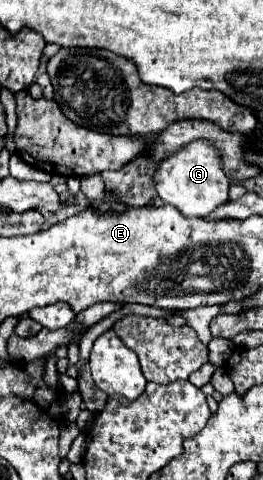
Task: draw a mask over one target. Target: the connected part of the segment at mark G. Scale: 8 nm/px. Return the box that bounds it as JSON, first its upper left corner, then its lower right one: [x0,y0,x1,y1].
[154,141,230,219]

